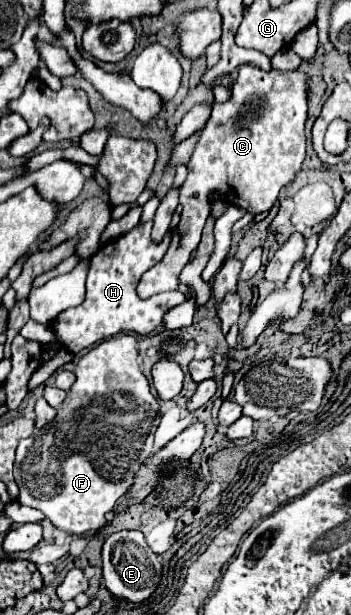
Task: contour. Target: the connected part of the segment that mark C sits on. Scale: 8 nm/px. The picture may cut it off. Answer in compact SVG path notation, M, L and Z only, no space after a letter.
M244 64L238 70L236 84L232 86L234 96L228 102L214 104L212 106L212 116L204 128L204 134L194 148L194 154L188 162L188 178L180 188L180 206L182 206L182 222L176 228L176 242L170 244L170 250L158 266L150 268L140 284L138 284L138 296L140 298L150 298L160 292L176 290L178 288L178 276L182 268L188 264L188 258L192 250L198 248L200 244L200 234L208 218L210 210L210 194L220 194L224 200L230 204L238 204L250 214L264 214L272 208L276 202L280 190L284 184L292 182L294 174L300 170L304 156L306 156L306 134L304 134L304 124L308 118L308 94L310 94L312 80L308 74L294 70L294 72L282 72L282 70L270 70L264 72L258 66Z

